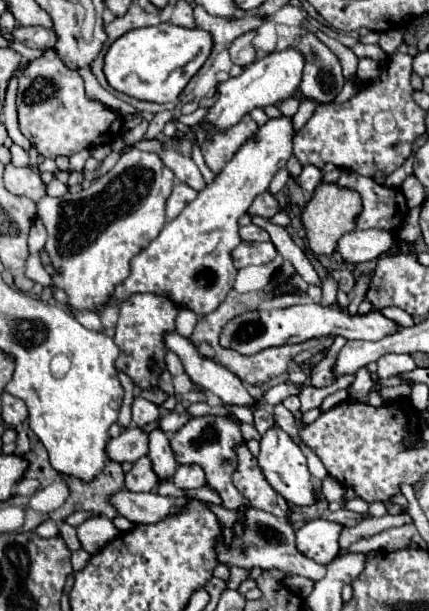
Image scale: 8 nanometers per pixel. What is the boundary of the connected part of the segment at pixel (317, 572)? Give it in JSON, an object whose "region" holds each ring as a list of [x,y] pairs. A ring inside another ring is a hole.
{"region":[[[206,504],[218,518],[220,528],[234,528],[236,522],[244,524],[242,534],[234,534],[232,536],[232,544],[226,546],[224,544],[224,536],[220,534],[216,538],[216,558],[220,564],[226,566],[240,566],[240,568],[262,568],[262,570],[272,570],[278,568],[286,574],[298,574],[304,578],[310,578],[312,582],[318,582],[320,578],[326,576],[326,568],[322,564],[316,564],[314,560],[306,558],[298,548],[296,548],[296,534],[294,528],[286,522],[286,520],[278,520],[276,516],[272,516],[270,512],[264,510],[256,510],[256,508],[248,508],[246,512],[236,512],[236,510],[228,510],[224,506],[218,504]]]}

